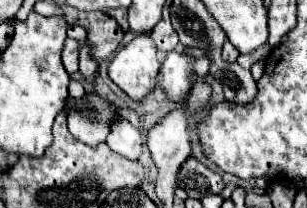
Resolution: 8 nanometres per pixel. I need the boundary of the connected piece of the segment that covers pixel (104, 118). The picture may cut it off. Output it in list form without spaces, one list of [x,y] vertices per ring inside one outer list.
[[[85,96],[83,102],[77,100],[67,100],[65,112],[69,114],[69,130],[71,134],[85,142],[85,144],[99,144],[105,142],[107,138],[107,124],[111,122],[113,114],[117,112],[115,106],[105,102],[103,98],[97,96]]]

